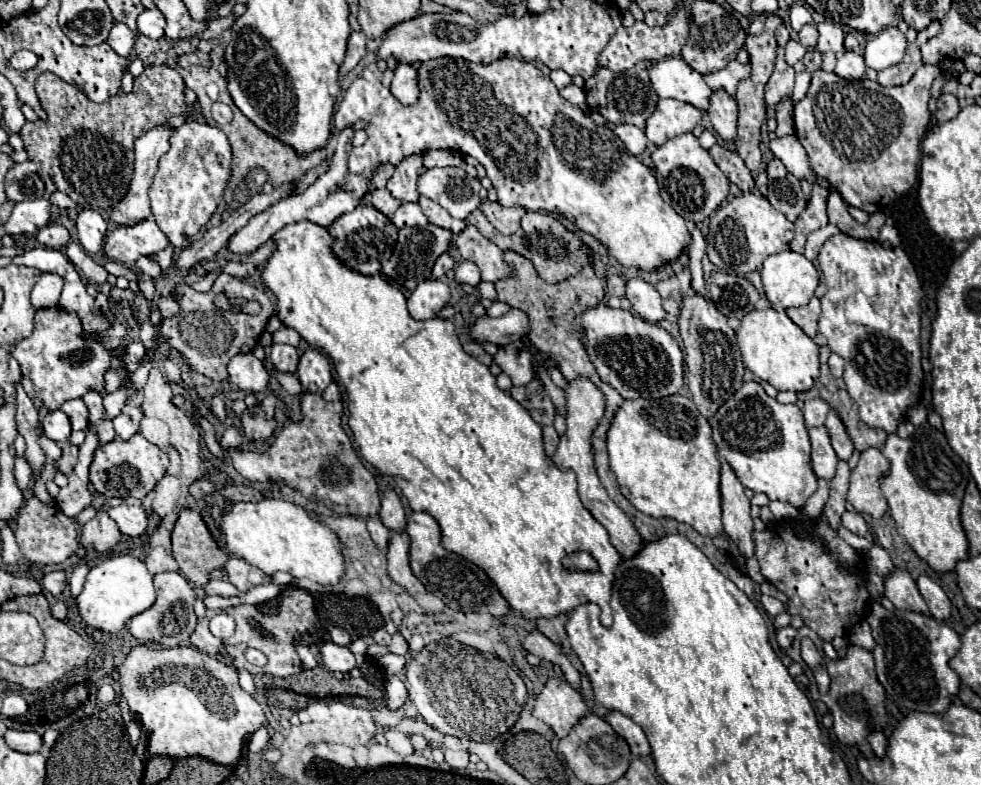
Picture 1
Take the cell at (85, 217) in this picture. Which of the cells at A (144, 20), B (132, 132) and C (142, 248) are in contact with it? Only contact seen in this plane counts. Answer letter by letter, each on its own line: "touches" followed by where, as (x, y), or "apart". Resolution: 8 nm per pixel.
A: apart
B: touches (92, 208)
C: touches (104, 240)

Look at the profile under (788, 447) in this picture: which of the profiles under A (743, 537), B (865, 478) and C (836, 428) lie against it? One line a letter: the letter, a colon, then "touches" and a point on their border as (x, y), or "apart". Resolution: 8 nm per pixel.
A: touches (733, 472)
B: apart
C: apart

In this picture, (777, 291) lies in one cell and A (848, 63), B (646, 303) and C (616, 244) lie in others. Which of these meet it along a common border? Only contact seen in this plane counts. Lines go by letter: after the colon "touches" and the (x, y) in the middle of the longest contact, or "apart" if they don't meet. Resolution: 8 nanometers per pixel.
A: apart
B: apart
C: apart

